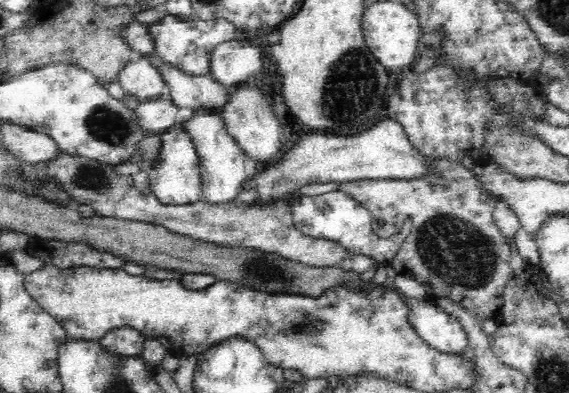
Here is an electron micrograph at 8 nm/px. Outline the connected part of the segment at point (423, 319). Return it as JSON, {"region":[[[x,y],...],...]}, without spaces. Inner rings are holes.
{"region":[[[406,297],[406,303],[411,307],[409,323],[415,326],[424,343],[441,353],[464,355],[469,348],[469,337],[457,318],[425,300]]]}

